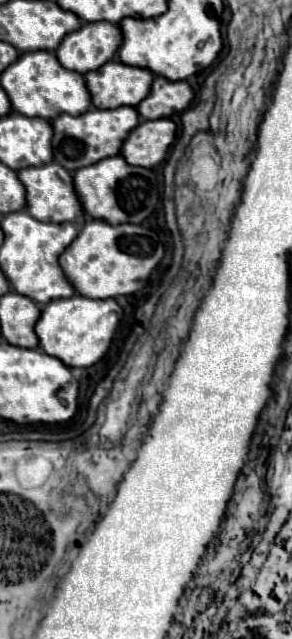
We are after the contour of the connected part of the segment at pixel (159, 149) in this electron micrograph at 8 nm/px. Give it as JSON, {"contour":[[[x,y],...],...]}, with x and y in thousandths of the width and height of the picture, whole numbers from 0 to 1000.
{"contour":[[[586,186],[483,189],[421,221],[414,243],[442,258],[531,261],[572,243],[599,218],[599,192]]]}

